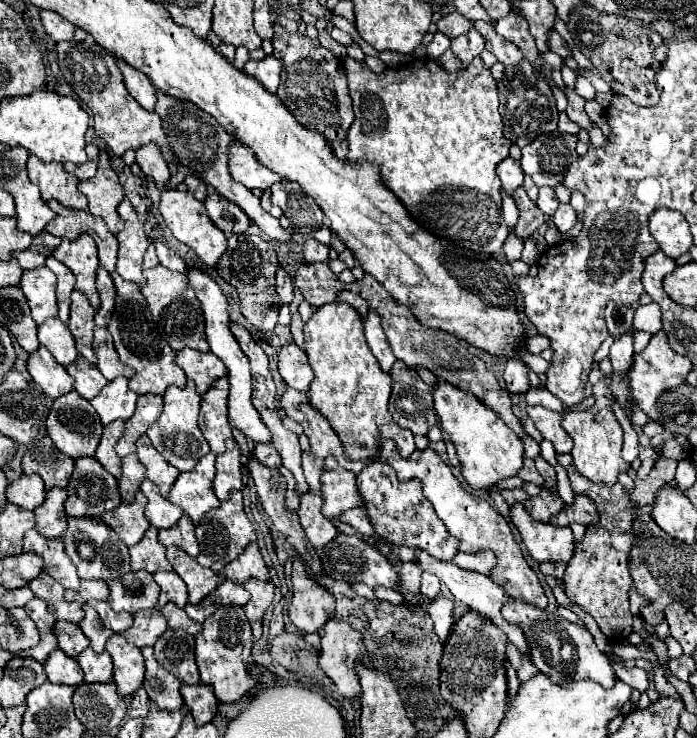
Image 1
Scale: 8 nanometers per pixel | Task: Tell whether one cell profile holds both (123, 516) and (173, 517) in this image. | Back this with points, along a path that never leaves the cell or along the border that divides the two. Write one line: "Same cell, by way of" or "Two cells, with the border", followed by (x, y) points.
Two cells, with the border (140, 491), (148, 498), (145, 516), (152, 527)

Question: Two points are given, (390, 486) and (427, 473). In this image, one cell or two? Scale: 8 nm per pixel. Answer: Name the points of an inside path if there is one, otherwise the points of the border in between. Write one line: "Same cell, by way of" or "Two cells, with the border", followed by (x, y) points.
Two cells, with the border (370, 460), (391, 466), (395, 470), (399, 482), (403, 483), (414, 479), (420, 480), (425, 498), (431, 502), (436, 515), (443, 520), (445, 525)

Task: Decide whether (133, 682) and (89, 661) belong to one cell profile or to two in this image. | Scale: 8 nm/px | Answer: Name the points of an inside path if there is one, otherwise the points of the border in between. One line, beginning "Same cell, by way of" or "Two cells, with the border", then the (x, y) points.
Two cells, with the border (105, 651), (107, 651), (108, 655), (111, 655), (112, 658), (112, 681)

